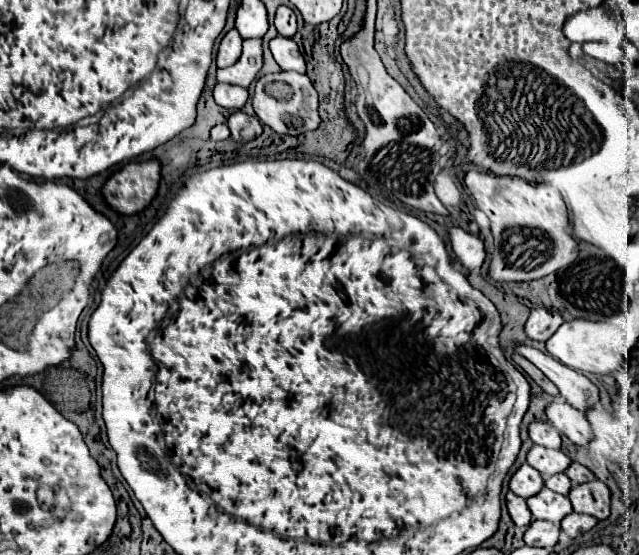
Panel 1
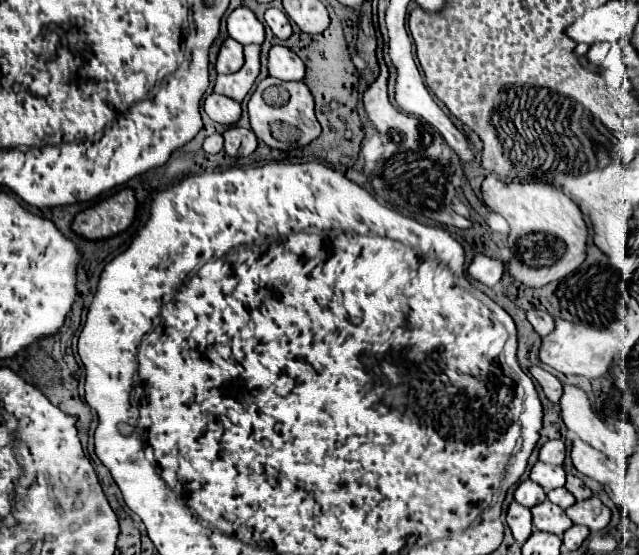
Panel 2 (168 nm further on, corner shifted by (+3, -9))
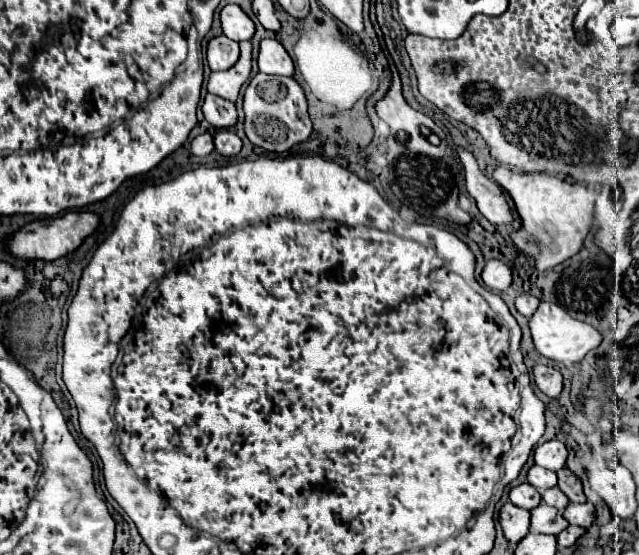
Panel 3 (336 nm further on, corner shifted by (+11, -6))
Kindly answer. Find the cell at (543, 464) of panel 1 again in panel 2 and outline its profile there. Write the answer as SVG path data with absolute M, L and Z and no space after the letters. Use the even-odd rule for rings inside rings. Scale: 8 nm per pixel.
M538 461L532 471L530 471L530 479L536 481L546 493L552 491L552 489L558 489L558 487L564 487L566 483L566 473L562 467L556 467L556 465L546 465L542 461Z

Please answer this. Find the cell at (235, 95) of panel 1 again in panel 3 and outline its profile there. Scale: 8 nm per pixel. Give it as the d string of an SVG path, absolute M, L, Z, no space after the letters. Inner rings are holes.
M206 94L204 104L202 104L204 118L218 130L230 128L236 124L236 106L224 98L218 98L214 94Z

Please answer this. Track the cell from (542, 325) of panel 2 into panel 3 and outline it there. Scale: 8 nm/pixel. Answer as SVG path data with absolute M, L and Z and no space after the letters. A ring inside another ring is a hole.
M522 294L522 296L516 296L516 310L526 316L526 318L532 318L532 314L536 312L540 300L530 296L530 294Z

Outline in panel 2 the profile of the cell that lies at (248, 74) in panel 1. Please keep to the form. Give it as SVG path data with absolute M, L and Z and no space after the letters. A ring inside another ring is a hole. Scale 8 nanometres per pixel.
M246 45L244 47L244 67L230 75L218 75L214 91L226 97L232 97L234 101L242 101L250 87L254 85L258 73L260 73L260 45Z

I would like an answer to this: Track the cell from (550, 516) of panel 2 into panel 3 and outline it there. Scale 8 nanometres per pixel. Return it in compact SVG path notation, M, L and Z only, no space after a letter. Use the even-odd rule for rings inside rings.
M540 502L536 508L530 510L532 518L530 518L530 532L540 532L540 534L554 534L558 536L568 522L564 520L564 516L560 514L560 510Z

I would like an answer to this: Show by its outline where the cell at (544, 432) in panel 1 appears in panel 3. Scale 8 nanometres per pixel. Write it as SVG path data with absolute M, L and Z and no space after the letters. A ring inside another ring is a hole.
M560 440L544 442L534 450L534 462L548 470L560 470L566 462L566 456L568 456L566 446Z

